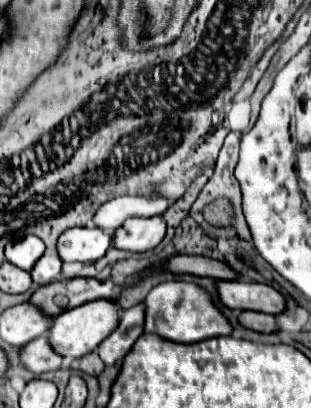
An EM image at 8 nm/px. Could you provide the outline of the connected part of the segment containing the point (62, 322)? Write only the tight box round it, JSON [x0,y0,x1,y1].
[48,300,118,360]

